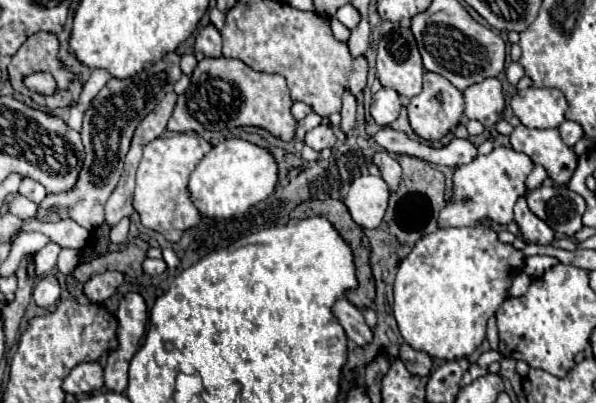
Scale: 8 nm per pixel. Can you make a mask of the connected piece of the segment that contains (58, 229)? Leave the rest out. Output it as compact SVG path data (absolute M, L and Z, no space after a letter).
M29 217L23 221L19 233L27 233L27 231L41 231L51 241L59 243L61 247L71 247L71 249L85 247L90 237L90 232L75 223L73 219L61 219L57 223L51 223L37 217Z

